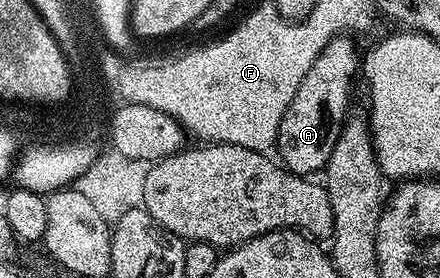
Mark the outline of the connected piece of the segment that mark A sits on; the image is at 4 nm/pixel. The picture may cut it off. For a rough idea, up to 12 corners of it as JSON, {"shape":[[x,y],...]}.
{"shape":[[351,36],[330,39],[282,115],[274,149],[319,174],[358,77]]}

